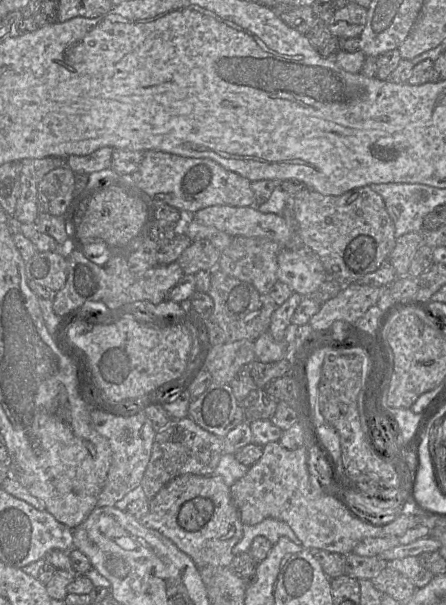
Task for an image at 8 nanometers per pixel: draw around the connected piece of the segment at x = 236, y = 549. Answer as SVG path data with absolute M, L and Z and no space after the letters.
M266 518L256 525L243 525L243 537L233 547L233 556L248 552L255 537L263 536L274 545L279 538L287 537L297 545L302 546L292 529L283 521Z

